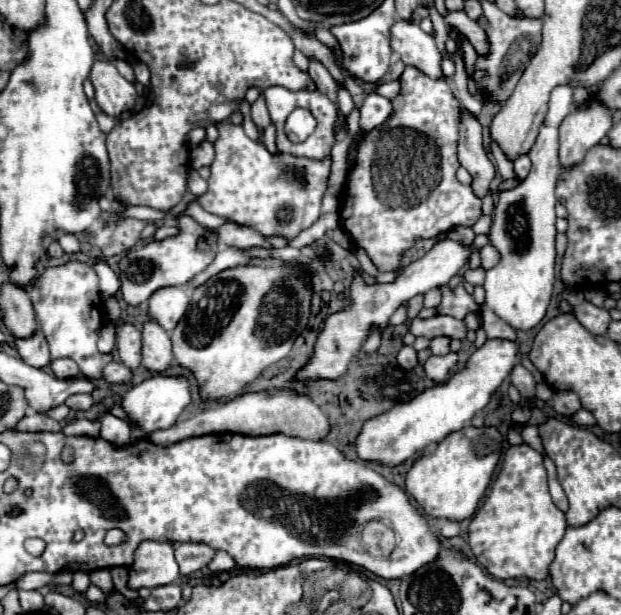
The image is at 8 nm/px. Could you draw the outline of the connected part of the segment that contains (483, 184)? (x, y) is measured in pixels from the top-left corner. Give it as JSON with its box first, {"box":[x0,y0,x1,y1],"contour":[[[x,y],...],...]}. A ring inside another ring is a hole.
{"box":[457,107,495,197],"contour":[[[465,107],[459,109],[459,147],[457,147],[457,157],[459,157],[459,163],[473,175],[473,191],[483,197],[489,193],[489,183],[493,181],[495,177],[495,165],[489,161],[489,155],[483,147],[483,141],[481,141],[481,123],[475,115],[471,115]]]}

